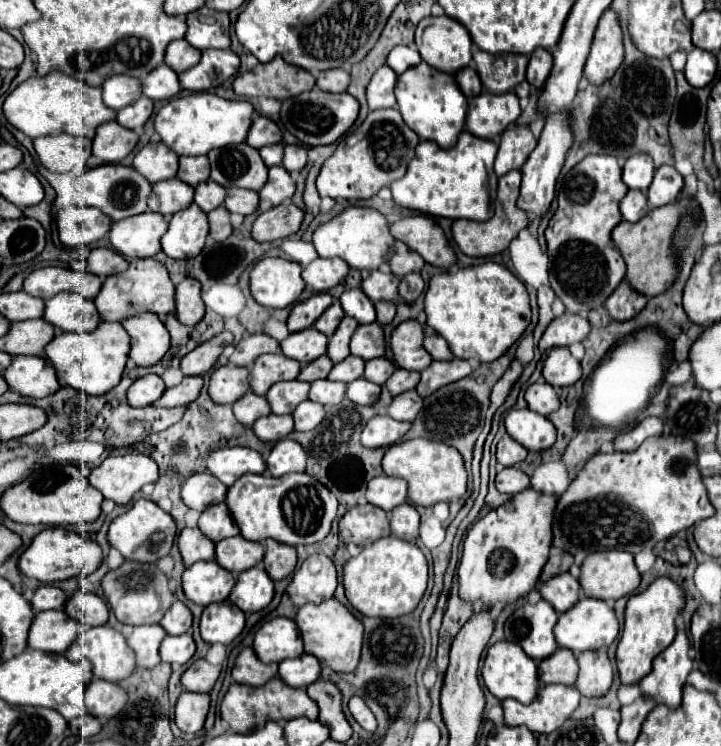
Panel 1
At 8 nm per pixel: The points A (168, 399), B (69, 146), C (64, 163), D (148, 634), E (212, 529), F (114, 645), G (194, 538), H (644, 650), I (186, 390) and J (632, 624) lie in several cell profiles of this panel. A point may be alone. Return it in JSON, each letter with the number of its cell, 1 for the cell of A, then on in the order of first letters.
{"A":1,"B":2,"C":2,"D":3,"E":4,"F":5,"G":6,"H":7,"I":1,"J":7}

